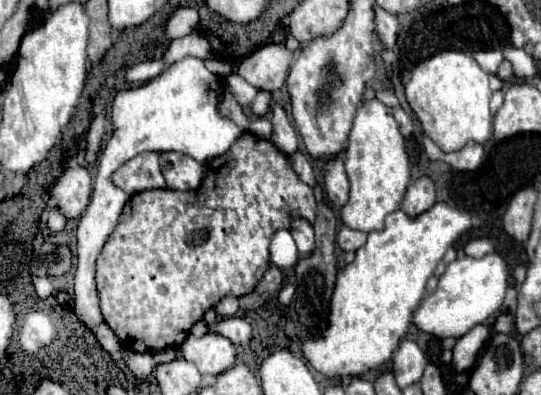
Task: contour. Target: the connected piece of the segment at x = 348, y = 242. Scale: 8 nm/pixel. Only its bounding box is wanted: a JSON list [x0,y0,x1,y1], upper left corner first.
[337,226,367,252]

